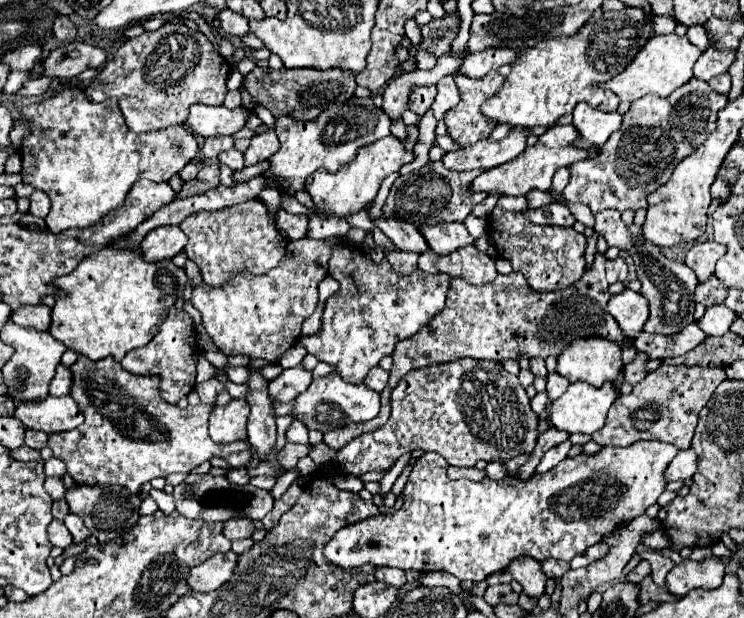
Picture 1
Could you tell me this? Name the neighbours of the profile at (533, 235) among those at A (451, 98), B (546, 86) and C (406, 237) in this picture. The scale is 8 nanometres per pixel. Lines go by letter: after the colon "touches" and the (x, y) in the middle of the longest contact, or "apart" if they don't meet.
A: apart
B: apart
C: apart

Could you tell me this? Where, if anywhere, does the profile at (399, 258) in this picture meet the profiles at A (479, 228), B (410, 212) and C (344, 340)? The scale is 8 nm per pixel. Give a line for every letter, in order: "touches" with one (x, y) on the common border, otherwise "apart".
A: apart
B: apart
C: touches (396, 271)

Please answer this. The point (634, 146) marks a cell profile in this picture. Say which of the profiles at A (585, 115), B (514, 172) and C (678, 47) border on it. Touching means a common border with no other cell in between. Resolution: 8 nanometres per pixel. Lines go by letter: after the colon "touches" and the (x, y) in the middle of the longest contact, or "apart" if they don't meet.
A: touches (611, 134)
B: touches (583, 159)
C: touches (661, 96)

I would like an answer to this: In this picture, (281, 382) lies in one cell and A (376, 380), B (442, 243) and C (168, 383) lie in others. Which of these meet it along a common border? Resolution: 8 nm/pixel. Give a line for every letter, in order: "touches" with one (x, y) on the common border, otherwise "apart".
A: apart
B: apart
C: apart

